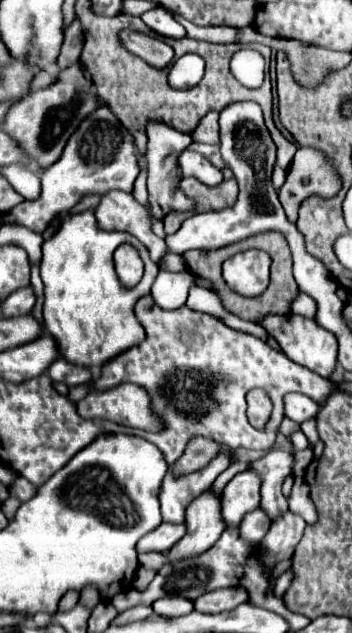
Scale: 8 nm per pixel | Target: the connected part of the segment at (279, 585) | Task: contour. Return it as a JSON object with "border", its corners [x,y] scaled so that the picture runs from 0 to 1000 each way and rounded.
{"border":[[[784,894],[784,897],[795,897],[801,904],[795,904],[795,910],[784,913],[784,926],[778,926],[778,942],[801,942],[801,938],[813,935],[813,929],[818,929],[824,916],[830,916],[830,907],[824,907],[824,904],[807,904],[807,894]]]}

